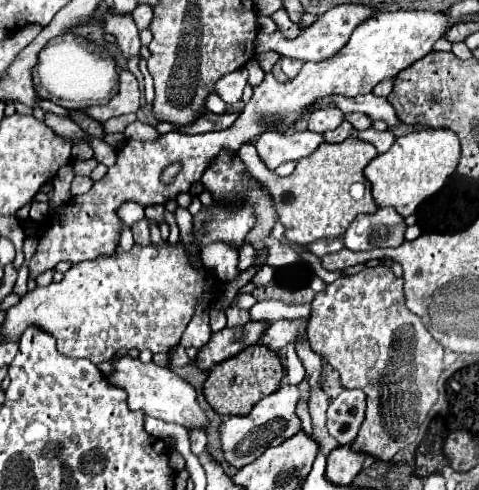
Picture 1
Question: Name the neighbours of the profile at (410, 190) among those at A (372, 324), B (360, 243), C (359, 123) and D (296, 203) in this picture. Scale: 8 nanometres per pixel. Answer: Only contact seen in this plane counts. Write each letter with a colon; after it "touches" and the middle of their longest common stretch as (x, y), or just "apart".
A: apart
B: touches (393, 209)
C: apart
D: touches (369, 182)

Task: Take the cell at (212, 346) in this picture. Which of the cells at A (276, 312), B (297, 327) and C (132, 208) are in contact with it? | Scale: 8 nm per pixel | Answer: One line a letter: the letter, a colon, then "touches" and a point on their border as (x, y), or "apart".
A: touches (260, 321)
B: touches (263, 333)
C: apart

